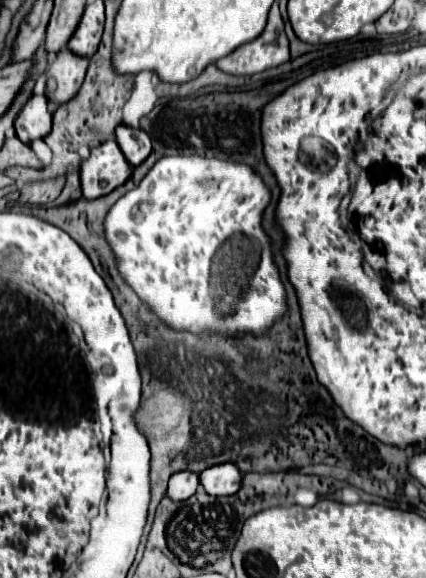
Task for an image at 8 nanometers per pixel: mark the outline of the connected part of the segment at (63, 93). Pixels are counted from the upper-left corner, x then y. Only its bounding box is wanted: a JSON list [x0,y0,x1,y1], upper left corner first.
[44,47,88,105]

